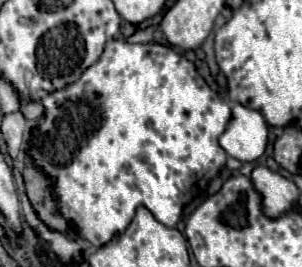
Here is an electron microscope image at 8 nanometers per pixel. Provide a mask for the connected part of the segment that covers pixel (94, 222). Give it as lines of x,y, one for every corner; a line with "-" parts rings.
126,38
108,40
102,58
94,66
90,66
78,82
74,82
74,84
70,84
70,86
66,86
58,92
44,94
42,104
46,106
46,120
38,124
40,132
34,138
26,138
26,144
30,146
28,152
34,158
34,162
38,166
42,166
44,172
50,174
56,180
54,192
58,194
62,216
72,220
72,224
76,224
80,228
80,234
86,240
90,240
96,248
108,244
114,234
124,232
140,206
146,206
160,224
164,224
168,228
176,228
184,204
190,202
194,196
202,194
208,188
210,180
226,164
226,152
220,148
218,138
226,130
226,124
230,124
230,106
226,102
222,102
216,92
210,90
210,86
204,82
202,76
198,76
194,64
190,60
186,60
180,52
176,52
174,48
164,46
164,44
132,44

